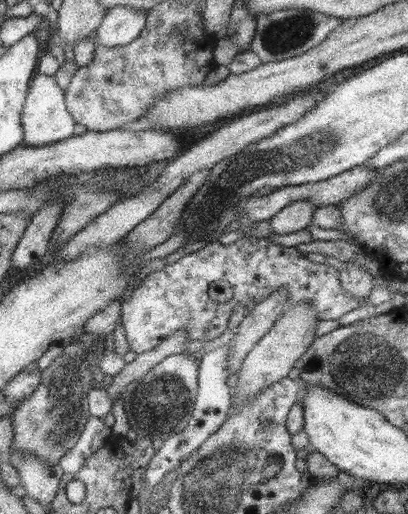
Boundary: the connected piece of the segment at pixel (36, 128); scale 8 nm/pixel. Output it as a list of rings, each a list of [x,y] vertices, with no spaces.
[[[37,73],[32,79],[22,112],[20,112],[20,124],[22,129],[24,146],[41,147],[73,137],[74,124],[72,115],[66,111],[64,105],[64,91],[60,89],[54,76]]]

